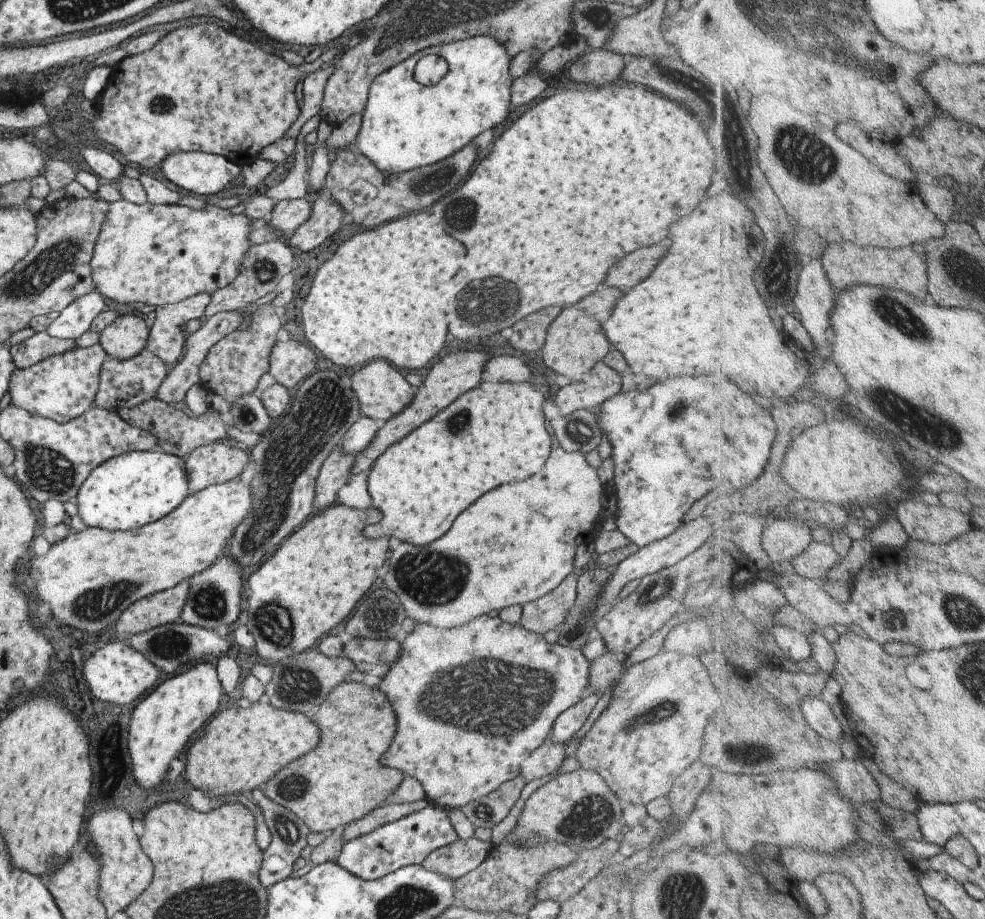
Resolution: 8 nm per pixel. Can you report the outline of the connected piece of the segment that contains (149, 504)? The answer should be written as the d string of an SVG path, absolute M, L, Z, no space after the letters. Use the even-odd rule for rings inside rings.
M153 448L126 452L98 464L79 485L73 501L88 527L130 531L165 516L190 493L184 459Z

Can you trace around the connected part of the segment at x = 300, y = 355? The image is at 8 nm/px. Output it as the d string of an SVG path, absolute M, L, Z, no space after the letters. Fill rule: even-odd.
M285 340L285 342L275 342L269 351L267 373L273 376L275 383L283 385L283 388L299 388L299 383L317 369L315 367L317 356L311 350L309 344ZM275 360L281 360L275 368Z

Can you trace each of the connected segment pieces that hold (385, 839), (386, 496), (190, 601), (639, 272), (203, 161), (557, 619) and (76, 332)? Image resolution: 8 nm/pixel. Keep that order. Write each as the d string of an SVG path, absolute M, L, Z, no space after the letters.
M431 804L341 846L333 862L352 875L370 881L407 865L420 865L432 851L453 842L457 836L447 818L448 810Z
M481 382L477 388L461 394L447 408L426 420L419 428L390 444L366 474L366 487L372 506L379 510L381 520L362 530L365 538L397 538L415 546L425 546L447 532L451 522L487 490L511 482L525 480L539 472L551 450L551 438L543 426L541 414L543 394L529 382Z
M220 554L217 562L212 562L201 572L190 576L188 581L187 596L180 610L181 622L201 627L204 629L214 629L221 624L226 624L232 628L238 623L239 600L241 596L241 568L240 564L232 559L231 555Z
M649 246L627 254L623 260L619 260L619 264L613 264L607 270L603 284L625 292L627 288L635 286L639 280L643 280L651 272L651 268L663 256L663 252L665 250L661 246Z
M176 152L165 155L159 169L163 176L197 197L215 195L235 180L242 167L223 156L201 152Z
M569 573L553 590L535 600L526 602L522 605L518 624L524 629L540 635L547 630L555 630L574 605L576 582L574 574Z
M97 291L86 292L72 300L45 330L52 337L75 340L88 330L91 321L105 308Z

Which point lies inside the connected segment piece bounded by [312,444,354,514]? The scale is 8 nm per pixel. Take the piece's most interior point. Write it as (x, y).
(333, 472)

